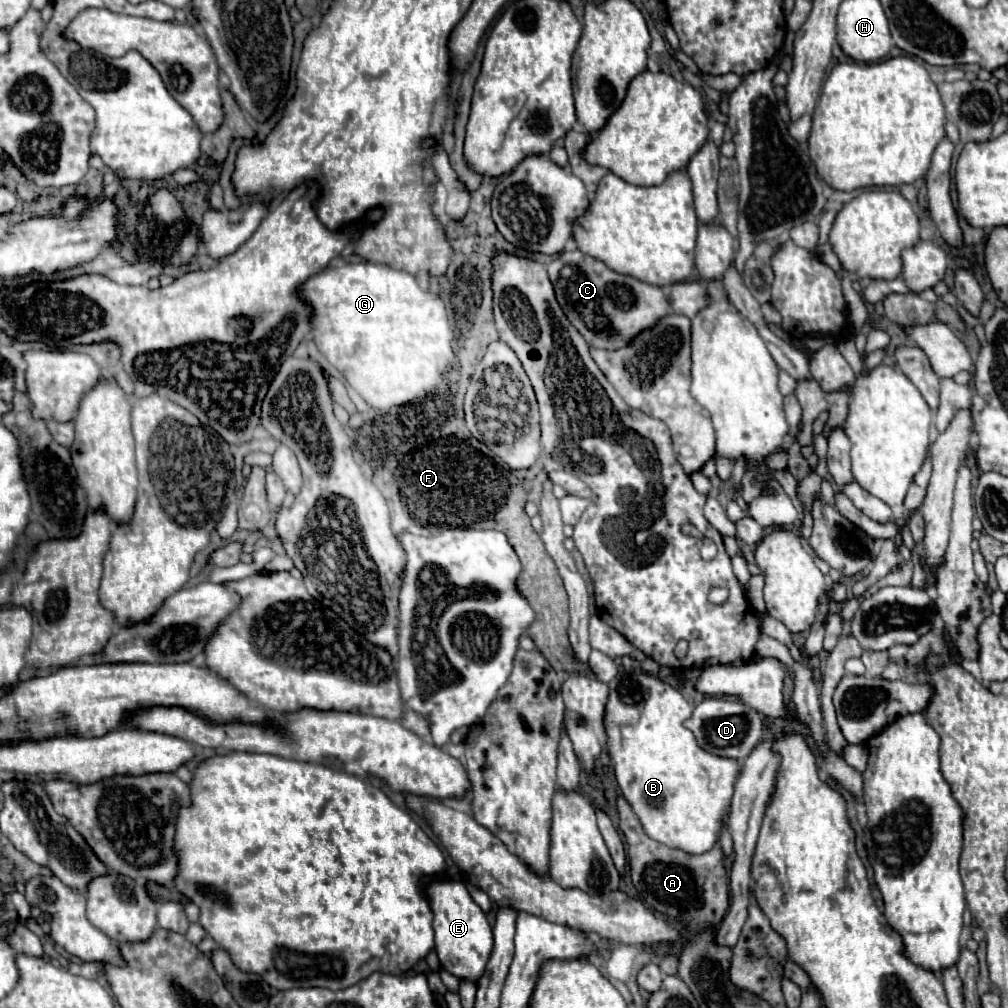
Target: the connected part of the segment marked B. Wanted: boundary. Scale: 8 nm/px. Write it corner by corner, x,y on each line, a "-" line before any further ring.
644,671
618,673
610,685
610,695
604,711
604,731
606,731
606,751
612,759
616,781
622,795
632,805
632,811
642,821
646,835
668,847
680,847
682,851
700,855
706,853
720,835
720,821
724,819
724,809
730,805
734,781
738,775
738,763
734,759
724,759
710,755
700,749
692,731
688,731
682,721
692,715
692,705
676,691
672,685
652,677

